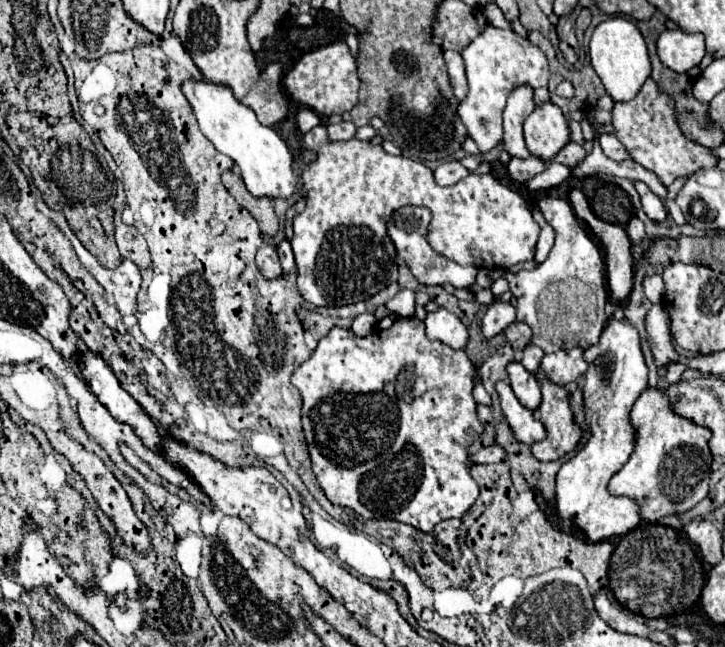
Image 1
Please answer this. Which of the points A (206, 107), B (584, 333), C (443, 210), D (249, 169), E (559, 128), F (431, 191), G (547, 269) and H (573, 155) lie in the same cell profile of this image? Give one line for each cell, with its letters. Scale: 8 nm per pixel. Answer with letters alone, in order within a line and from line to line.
A D
B G
C F
E
H

